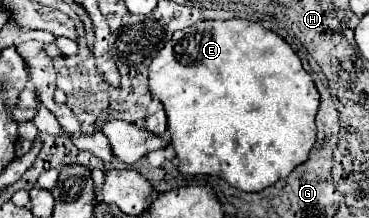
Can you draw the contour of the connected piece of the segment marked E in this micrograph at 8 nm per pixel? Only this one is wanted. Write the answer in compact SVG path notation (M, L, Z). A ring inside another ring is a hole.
M209 20L209 22L199 22L191 28L177 30L173 38L163 46L163 50L153 58L149 66L149 94L157 98L167 114L167 130L171 134L171 146L175 150L175 156L179 160L179 172L181 174L209 174L209 176L219 176L227 180L233 188L243 190L243 192L261 192L263 188L275 184L281 178L287 178L295 166L305 162L309 158L309 150L313 148L315 142L315 114L319 108L319 92L311 80L311 76L303 70L299 56L293 52L293 48L275 32L265 30L261 24L251 22L251 20Z

